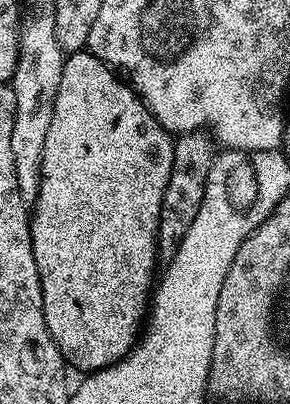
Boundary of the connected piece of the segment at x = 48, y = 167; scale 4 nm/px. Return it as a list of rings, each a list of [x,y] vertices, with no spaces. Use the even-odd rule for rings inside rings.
[[[86,49],[70,52],[64,58],[61,86],[57,89],[57,101],[53,105],[53,122],[49,125],[49,133],[45,133],[45,153],[41,161],[41,189],[29,215],[33,257],[37,261],[37,273],[43,290],[45,325],[61,353],[63,362],[68,368],[75,370],[76,367],[79,373],[90,373],[99,371],[102,367],[112,367],[114,363],[124,359],[131,352],[131,348],[135,346],[141,334],[145,316],[149,311],[149,300],[153,294],[153,282],[157,275],[155,246],[161,217],[161,197],[165,197],[165,185],[169,185],[169,173],[173,169],[175,139],[172,132],[166,131],[155,120],[153,113],[139,98],[139,94],[130,82],[123,80],[122,83],[118,77],[120,78],[112,68]]]

